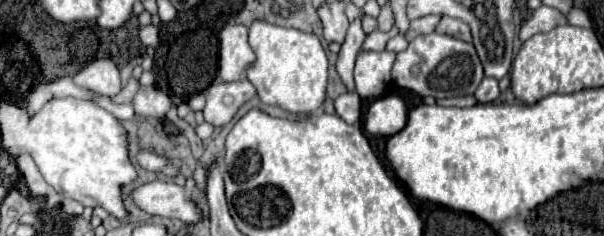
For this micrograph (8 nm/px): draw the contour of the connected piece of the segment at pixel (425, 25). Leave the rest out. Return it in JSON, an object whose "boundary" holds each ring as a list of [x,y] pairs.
{"boundary":[[[423,16],[423,18],[413,20],[411,26],[409,26],[409,30],[407,30],[407,34],[405,34],[407,42],[411,42],[419,34],[431,34],[435,30],[437,22],[439,22],[439,16]]]}

